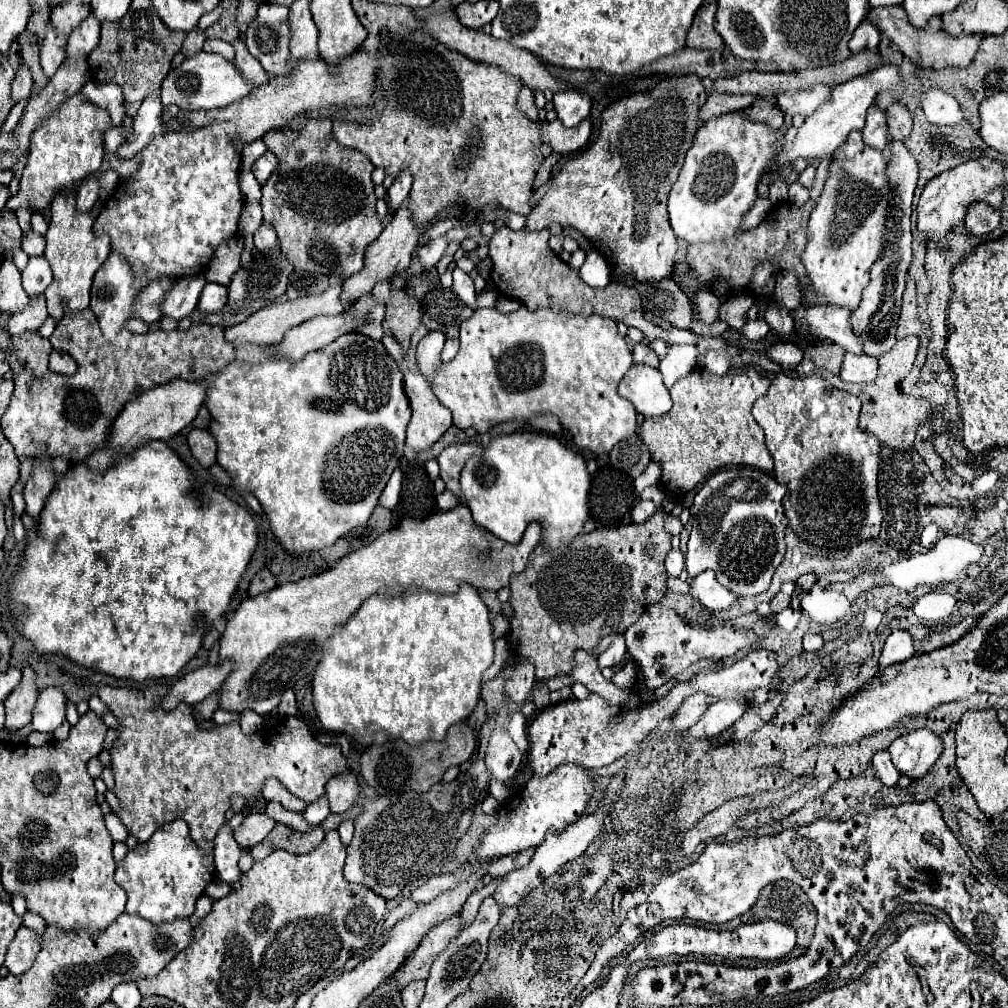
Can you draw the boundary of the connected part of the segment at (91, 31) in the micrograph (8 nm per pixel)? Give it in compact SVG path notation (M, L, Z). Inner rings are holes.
M88 15L68 37L66 55L72 57L86 57L92 49L98 47L100 41L100 21L94 21L94 15Z

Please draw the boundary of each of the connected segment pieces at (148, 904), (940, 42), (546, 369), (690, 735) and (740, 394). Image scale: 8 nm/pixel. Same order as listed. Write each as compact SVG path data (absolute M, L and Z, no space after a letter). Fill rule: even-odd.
M174 819L162 825L150 841L138 843L126 853L116 867L116 881L128 893L126 911L136 913L152 923L174 921L190 917L194 913L196 899L204 893L206 883L214 877L214 857L198 849L188 833L188 825L182 819Z
M894 5L894 7L878 7L878 9L870 9L868 19L884 33L888 35L888 39L892 41L892 45L896 49L900 49L916 67L922 69L942 69L942 67L968 67L970 61L974 59L980 41L984 39L982 35L970 35L970 37L952 37L944 31L942 27L942 17L934 17L934 33L932 27L924 27L918 29L914 25L910 25L906 11L902 9L902 5Z
M524 305L512 313L500 313L498 309L476 309L474 315L460 325L460 349L448 363L438 365L438 373L430 381L430 387L438 401L452 411L454 425L458 429L474 427L478 433L486 433L492 425L506 421L528 421L536 415L556 415L564 429L574 435L574 443L580 449L588 449L596 455L610 453L610 449L636 431L636 409L618 395L618 381L632 365L632 351L626 339L618 333L616 321L600 315L574 315L562 309L538 309L528 311ZM538 333L538 341L522 337Z
M714 701L712 705L708 705L706 713L698 719L698 723L694 723L694 727L682 733L682 743L698 737L718 735L720 731L728 729L736 719L740 719L744 711L746 707L738 701Z
M748 367L746 371L738 375L714 375L714 373L698 369L686 375L684 379L676 381L676 385L670 389L670 395L674 401L670 413L660 417L646 417L640 425L642 441L648 445L652 459L662 461L662 483L666 491L670 491L672 495L692 491L710 473L726 465L752 465L762 471L772 471L774 463L764 445L762 427L752 417L752 405L758 397L766 395L768 385L770 385L768 377L758 373L754 367Z

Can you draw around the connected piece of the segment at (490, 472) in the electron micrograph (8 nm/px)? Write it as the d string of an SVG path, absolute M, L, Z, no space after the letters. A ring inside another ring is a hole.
M538 431L494 437L482 455L468 459L460 485L474 521L512 545L520 543L528 523L538 521L544 525L540 545L558 549L582 533L590 515L590 473L584 457Z

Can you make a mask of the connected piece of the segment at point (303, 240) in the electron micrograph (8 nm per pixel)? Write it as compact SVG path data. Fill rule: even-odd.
M306 121L306 129L302 133L282 133L282 129L274 129L262 135L266 147L280 159L276 171L262 185L262 217L266 223L274 227L280 239L280 249L286 259L294 265L294 269L336 275L346 279L364 263L364 249L382 233L380 219L376 217L376 195L370 173L374 165L364 157L364 153L348 149L334 141L332 137L332 121Z

